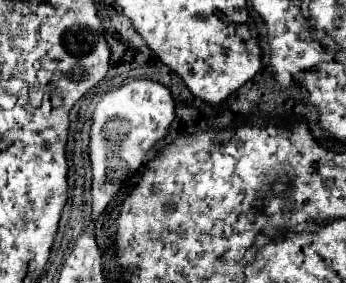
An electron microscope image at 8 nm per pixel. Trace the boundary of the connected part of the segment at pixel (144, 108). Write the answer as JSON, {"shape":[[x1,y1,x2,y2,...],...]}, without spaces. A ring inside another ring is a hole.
{"shape":[[133,80,107,92,95,108,91,128,91,164,93,164,93,222,117,194,121,184,131,178,145,160,145,154,167,134,175,118,175,102,167,86,153,80],[113,176,127,176,117,180]]}

